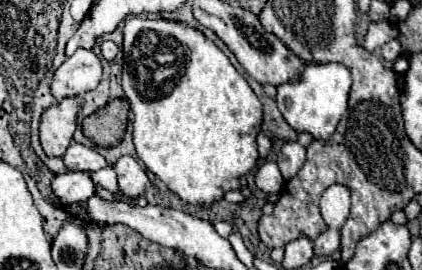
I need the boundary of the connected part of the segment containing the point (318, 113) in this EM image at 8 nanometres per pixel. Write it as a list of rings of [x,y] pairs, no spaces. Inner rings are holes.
[[[339,63],[307,65],[299,83],[285,83],[277,87],[275,101],[285,121],[297,133],[311,133],[313,139],[325,141],[335,133],[341,115],[347,111],[349,89],[351,89],[351,75],[345,65]]]

